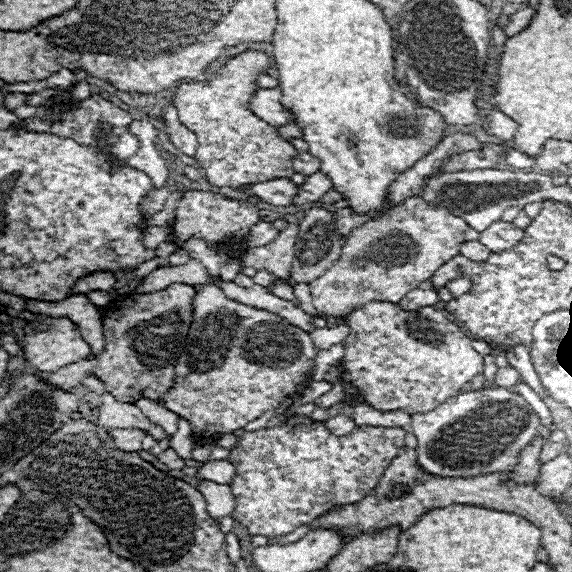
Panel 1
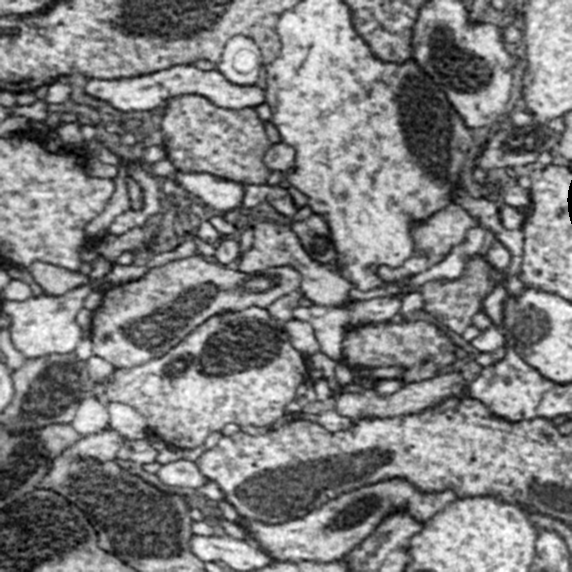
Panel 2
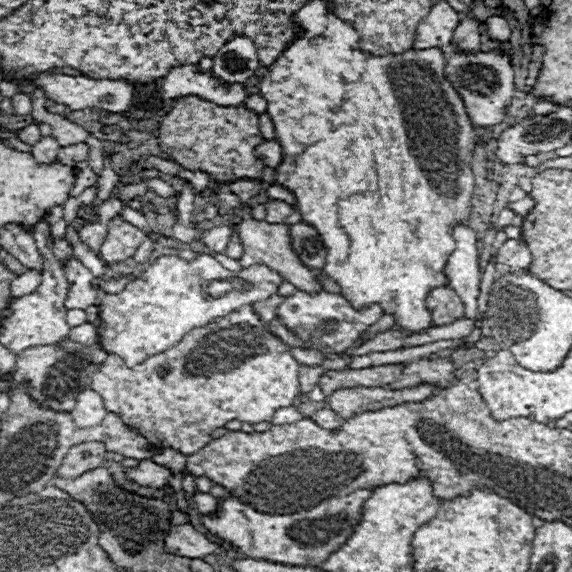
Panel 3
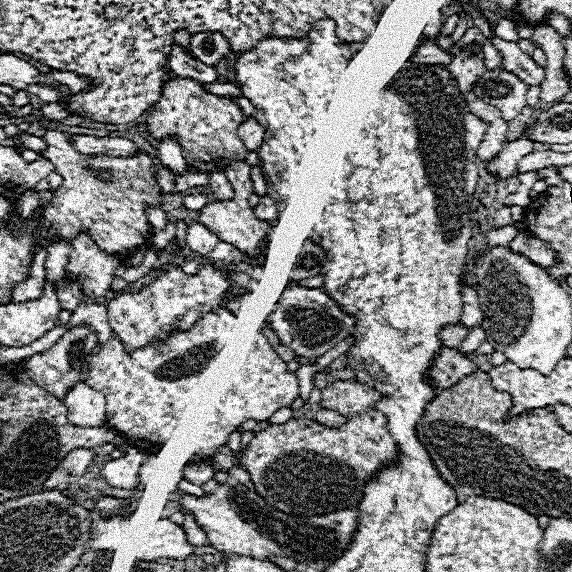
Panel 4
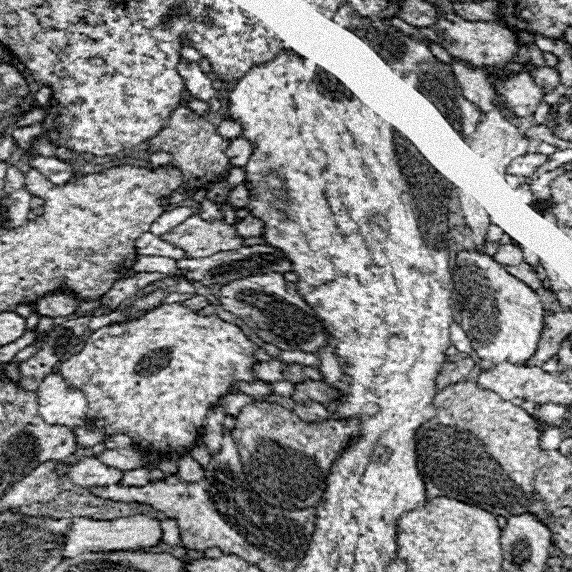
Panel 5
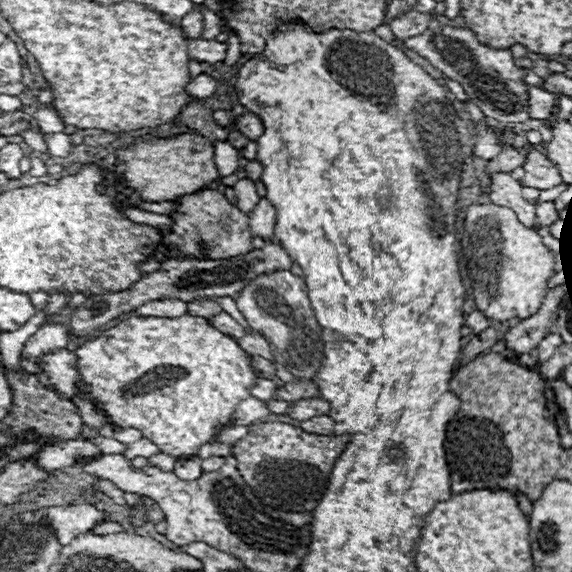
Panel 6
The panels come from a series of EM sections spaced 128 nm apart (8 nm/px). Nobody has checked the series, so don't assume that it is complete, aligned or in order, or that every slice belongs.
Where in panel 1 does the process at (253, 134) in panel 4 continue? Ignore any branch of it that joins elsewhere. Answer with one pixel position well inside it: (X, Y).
(307, 165)

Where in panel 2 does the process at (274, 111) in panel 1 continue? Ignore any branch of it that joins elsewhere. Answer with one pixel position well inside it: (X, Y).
(134, 95)

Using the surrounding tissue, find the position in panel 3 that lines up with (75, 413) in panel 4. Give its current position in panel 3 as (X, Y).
(74, 410)

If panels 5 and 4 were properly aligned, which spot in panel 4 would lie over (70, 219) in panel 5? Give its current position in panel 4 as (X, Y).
(82, 183)

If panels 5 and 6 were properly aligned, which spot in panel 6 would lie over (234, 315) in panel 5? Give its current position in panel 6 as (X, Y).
(262, 334)

